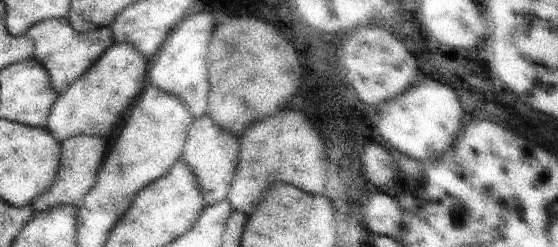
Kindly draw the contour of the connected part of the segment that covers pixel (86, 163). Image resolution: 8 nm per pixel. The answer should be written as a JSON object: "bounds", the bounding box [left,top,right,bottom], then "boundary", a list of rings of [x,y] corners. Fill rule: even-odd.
{"bounds":[32,135,107,213],"boundary":[[[81,135],[64,139],[62,143],[64,144],[64,152],[57,180],[44,195],[41,195],[32,204],[32,207],[36,208],[38,213],[48,211],[56,206],[82,207],[89,191],[95,184],[95,180],[98,179],[98,176],[93,176],[93,174],[97,174],[99,168],[102,167],[101,162],[103,162],[103,156],[105,156],[105,150],[107,150],[105,139],[98,136]]]}

